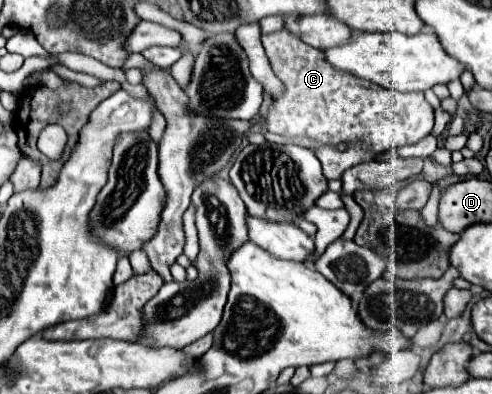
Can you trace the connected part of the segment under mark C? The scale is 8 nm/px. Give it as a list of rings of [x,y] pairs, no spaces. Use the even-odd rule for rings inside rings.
[[[287,29],[263,35],[263,47],[273,73],[287,89],[281,99],[273,101],[267,129],[287,137],[307,135],[321,141],[325,147],[315,151],[315,155],[323,165],[325,177],[341,179],[349,167],[377,159],[379,153],[389,149],[417,143],[431,133],[433,107],[425,101],[423,93],[383,89],[367,79],[339,71],[325,59],[321,49],[303,43]],[[339,143],[347,143],[347,149],[341,153],[335,151]]]

